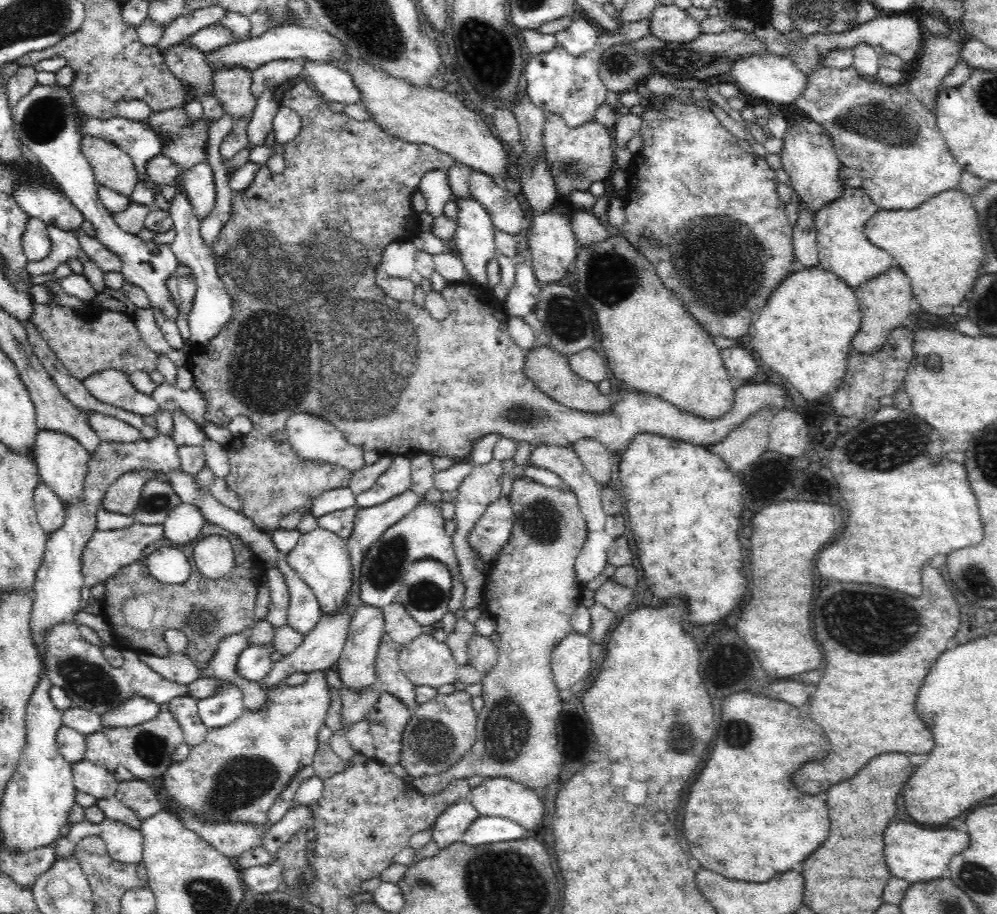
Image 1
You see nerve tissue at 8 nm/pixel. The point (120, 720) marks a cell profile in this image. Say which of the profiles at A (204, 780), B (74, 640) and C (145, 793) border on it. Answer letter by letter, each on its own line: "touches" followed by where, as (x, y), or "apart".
A: apart
B: touches (128, 698)
C: apart

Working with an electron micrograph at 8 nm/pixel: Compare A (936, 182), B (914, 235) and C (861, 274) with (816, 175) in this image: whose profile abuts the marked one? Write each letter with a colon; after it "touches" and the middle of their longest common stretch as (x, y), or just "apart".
A: touches (828, 138)
B: apart
C: touches (829, 203)

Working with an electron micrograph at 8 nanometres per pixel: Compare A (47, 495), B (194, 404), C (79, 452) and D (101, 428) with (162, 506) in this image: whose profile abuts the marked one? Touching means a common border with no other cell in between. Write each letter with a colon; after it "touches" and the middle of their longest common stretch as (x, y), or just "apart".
A: apart
B: apart
C: apart
D: apart

